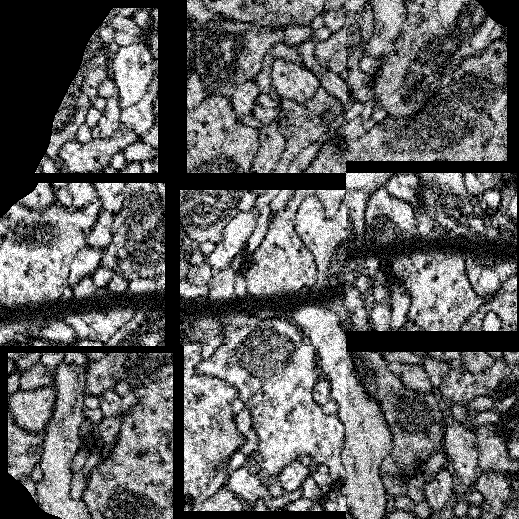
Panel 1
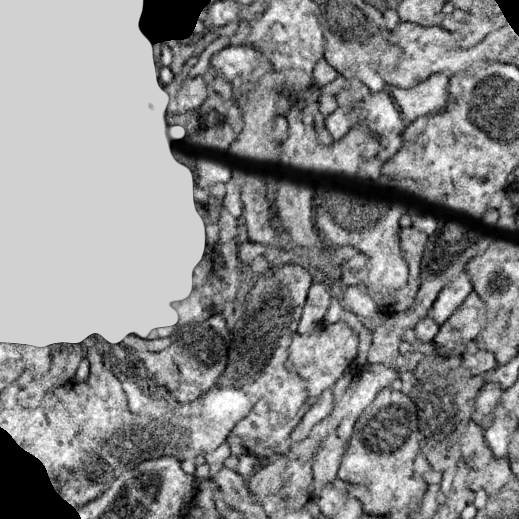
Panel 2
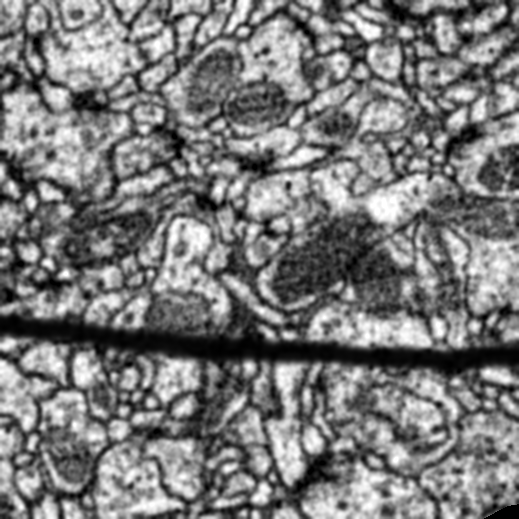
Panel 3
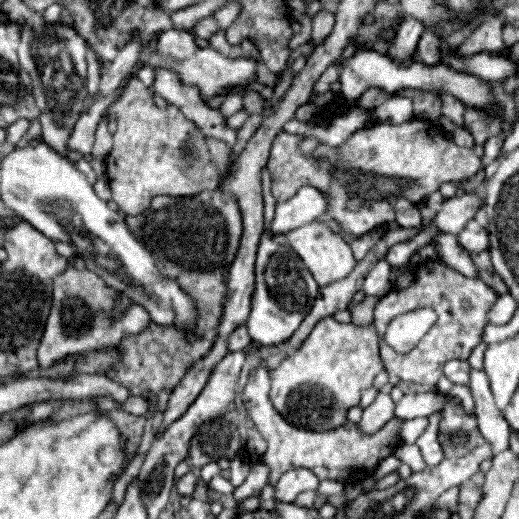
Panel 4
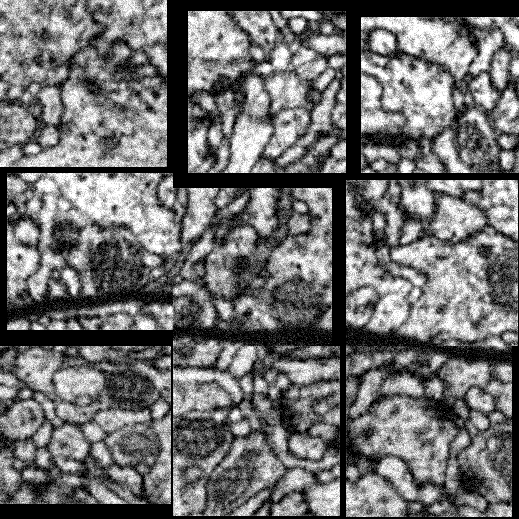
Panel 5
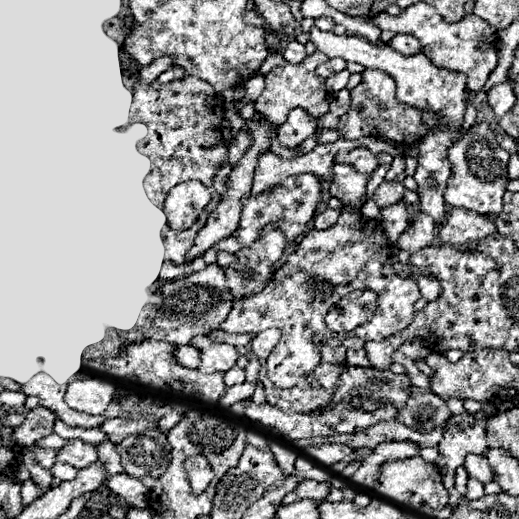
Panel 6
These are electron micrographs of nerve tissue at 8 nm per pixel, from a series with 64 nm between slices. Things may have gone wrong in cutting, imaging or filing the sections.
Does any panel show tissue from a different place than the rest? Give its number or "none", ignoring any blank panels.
4

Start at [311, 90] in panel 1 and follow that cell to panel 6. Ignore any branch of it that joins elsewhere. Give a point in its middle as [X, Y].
[81, 455]

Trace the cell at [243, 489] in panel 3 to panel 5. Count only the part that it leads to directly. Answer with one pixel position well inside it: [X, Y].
[309, 72]

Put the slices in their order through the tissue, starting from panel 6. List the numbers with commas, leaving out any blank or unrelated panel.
6, 5, 3, 2, 1

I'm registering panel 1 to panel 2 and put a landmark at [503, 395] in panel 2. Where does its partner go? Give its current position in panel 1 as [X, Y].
[81, 240]

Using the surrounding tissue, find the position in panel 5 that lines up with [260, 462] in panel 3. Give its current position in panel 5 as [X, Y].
[282, 88]

